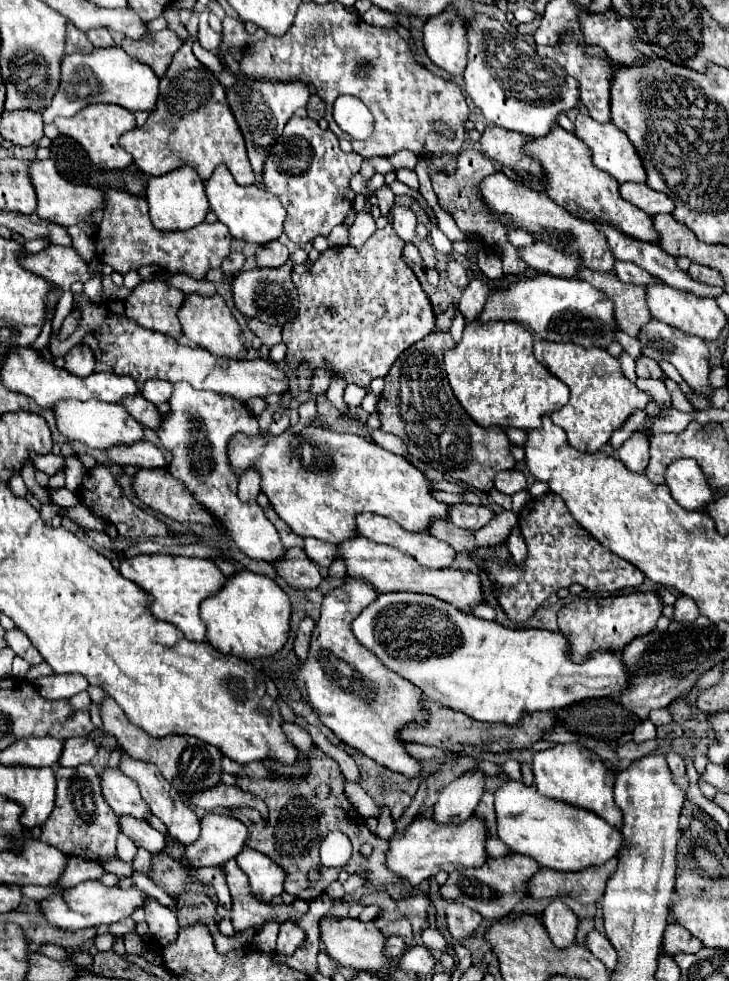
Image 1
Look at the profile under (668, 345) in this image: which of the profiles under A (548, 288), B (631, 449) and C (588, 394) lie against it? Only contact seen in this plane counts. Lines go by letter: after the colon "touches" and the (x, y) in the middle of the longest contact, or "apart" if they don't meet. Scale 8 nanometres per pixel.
A: apart
B: apart
C: apart

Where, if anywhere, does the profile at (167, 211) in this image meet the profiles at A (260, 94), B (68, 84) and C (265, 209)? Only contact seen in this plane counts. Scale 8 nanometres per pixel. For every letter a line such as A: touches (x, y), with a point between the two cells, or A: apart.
A: apart
B: apart
C: touches (206, 195)

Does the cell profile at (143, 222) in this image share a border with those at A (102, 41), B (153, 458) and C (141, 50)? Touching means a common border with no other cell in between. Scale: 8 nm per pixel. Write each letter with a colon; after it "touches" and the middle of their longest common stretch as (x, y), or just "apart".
A: apart
B: apart
C: apart

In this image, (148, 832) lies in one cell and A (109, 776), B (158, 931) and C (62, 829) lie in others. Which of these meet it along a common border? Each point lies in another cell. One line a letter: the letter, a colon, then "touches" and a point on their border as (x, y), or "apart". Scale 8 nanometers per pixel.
A: touches (133, 817)
B: apart
C: touches (119, 823)

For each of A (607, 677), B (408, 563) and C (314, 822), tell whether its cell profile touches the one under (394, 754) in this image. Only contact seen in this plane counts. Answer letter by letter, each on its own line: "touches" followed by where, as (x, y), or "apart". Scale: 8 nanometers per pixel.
A: touches (377, 656)
B: touches (367, 581)
C: apart

